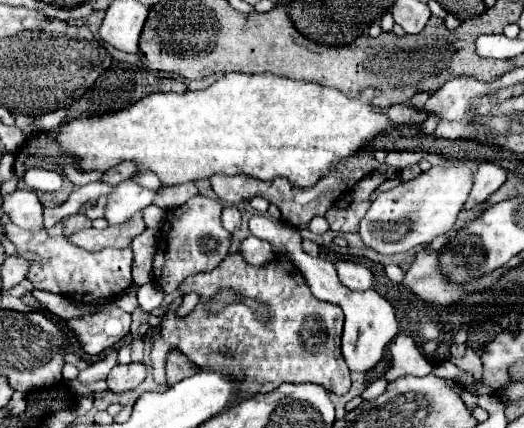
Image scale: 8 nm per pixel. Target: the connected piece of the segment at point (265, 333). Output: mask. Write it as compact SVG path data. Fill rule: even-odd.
M234 253L214 271L184 279L180 285L182 293L196 291L204 301L220 287L230 287L240 295L266 305L270 317L264 321L254 309L240 303L234 303L220 313L212 313L198 303L186 317L178 317L174 311L168 311L160 325L160 337L152 347L154 381L158 385L166 385L166 353L168 349L180 349L200 369L236 369L236 373L244 373L240 397L234 397L232 405L256 393L272 391L280 383L318 383L326 391L344 395L350 389L350 369L340 353L344 311L340 305L318 301L310 293L300 272L292 268L292 262L284 255L277 255L274 261L256 269L246 265L244 259Z

